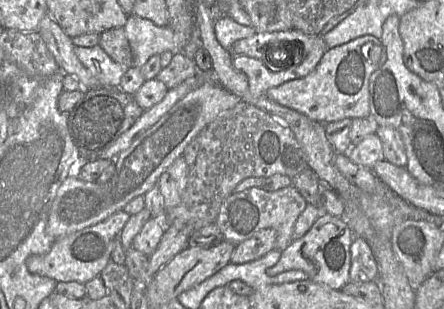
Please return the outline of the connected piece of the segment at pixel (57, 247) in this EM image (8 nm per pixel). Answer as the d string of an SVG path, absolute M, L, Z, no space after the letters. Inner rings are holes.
M119 211L106 220L81 231L55 239L46 255L32 255L26 259L26 267L31 274L45 276L59 282L79 282L85 284L98 277L111 260L113 241L119 236L130 215Z

